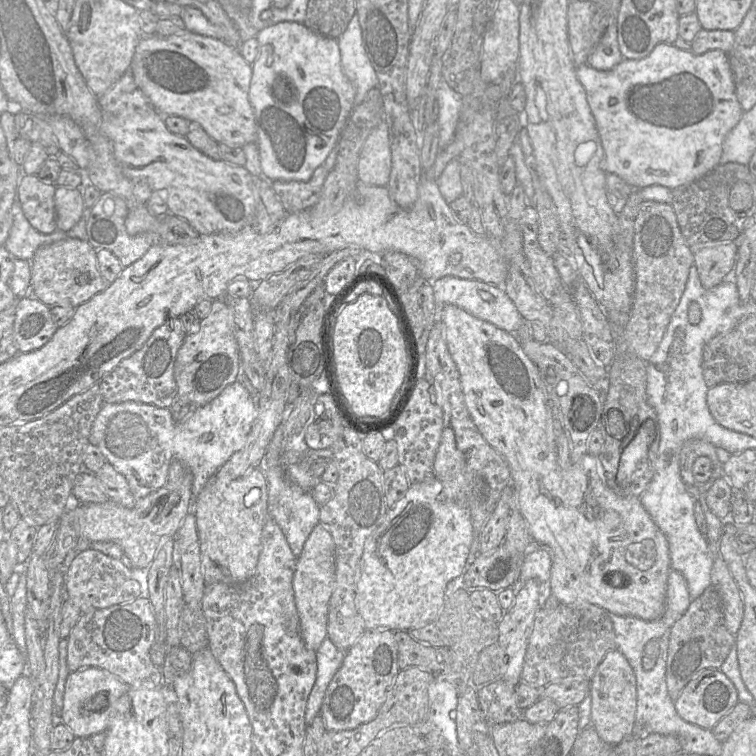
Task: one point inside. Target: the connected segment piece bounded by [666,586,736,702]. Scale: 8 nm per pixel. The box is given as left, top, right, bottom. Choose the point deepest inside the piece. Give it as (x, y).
(699, 639)

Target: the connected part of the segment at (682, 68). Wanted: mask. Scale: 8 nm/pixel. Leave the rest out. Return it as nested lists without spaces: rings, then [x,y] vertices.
[[[659,43],[645,58],[638,60],[622,59],[614,68],[608,71],[598,71],[587,63],[576,66],[576,76],[585,90],[587,102],[596,121],[598,133],[603,147],[601,168],[606,173],[614,173],[627,182],[634,189],[641,189],[652,185],[661,185],[674,190],[705,176],[720,164],[723,142],[726,135],[737,125],[744,113],[736,95],[733,73],[728,54],[721,50],[709,50],[704,54],[695,54],[677,48],[673,44]]]

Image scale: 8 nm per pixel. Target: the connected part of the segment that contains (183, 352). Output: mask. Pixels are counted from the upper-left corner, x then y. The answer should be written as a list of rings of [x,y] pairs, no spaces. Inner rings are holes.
[[[221,299],[212,300],[209,314],[200,320],[196,332],[187,334],[174,363],[177,397],[200,407],[216,398],[226,386],[237,381],[240,351],[234,335],[233,315]]]

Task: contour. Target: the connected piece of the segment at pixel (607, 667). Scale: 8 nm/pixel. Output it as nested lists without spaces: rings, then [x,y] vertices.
[[[618,649],[609,651],[597,667],[591,681],[591,725],[602,741],[617,745],[634,730],[636,715],[636,678],[628,660]]]

